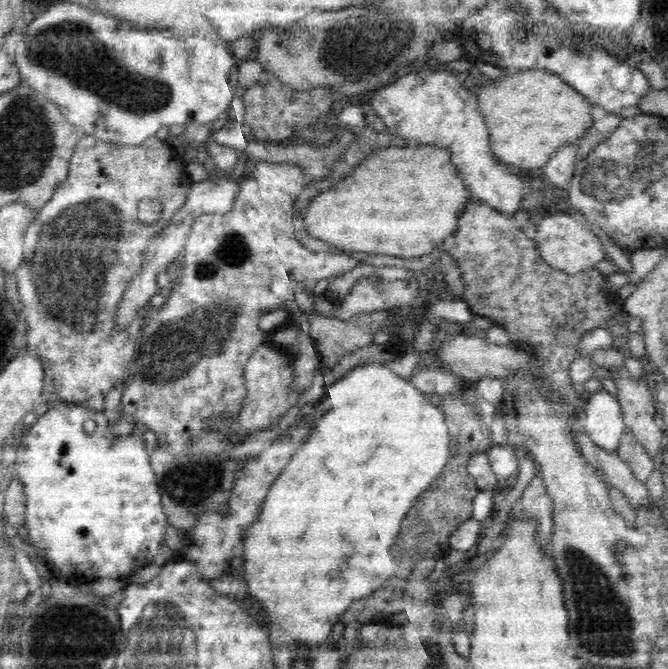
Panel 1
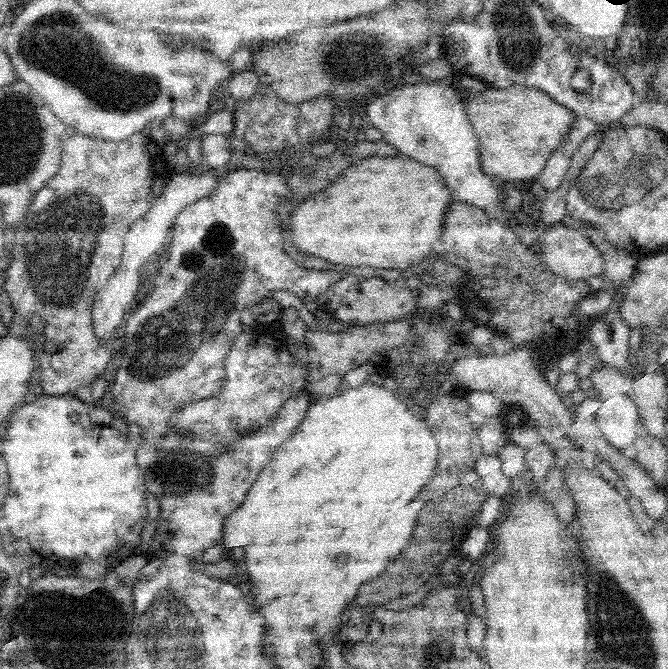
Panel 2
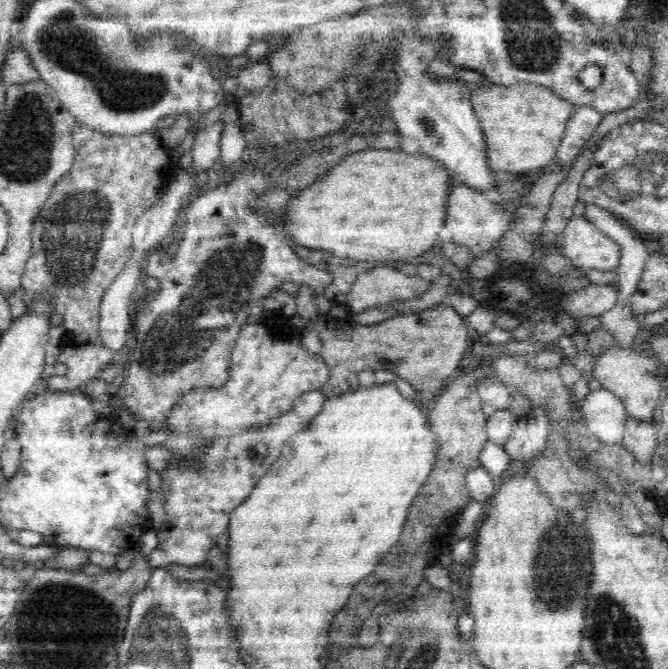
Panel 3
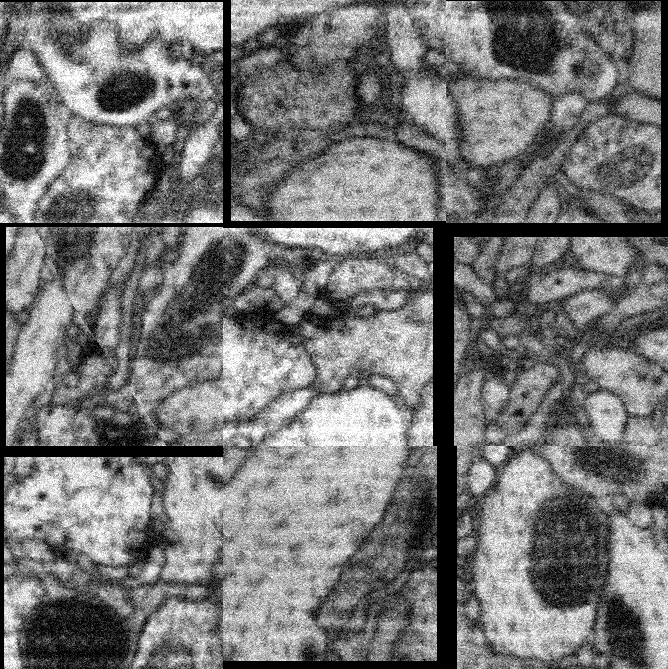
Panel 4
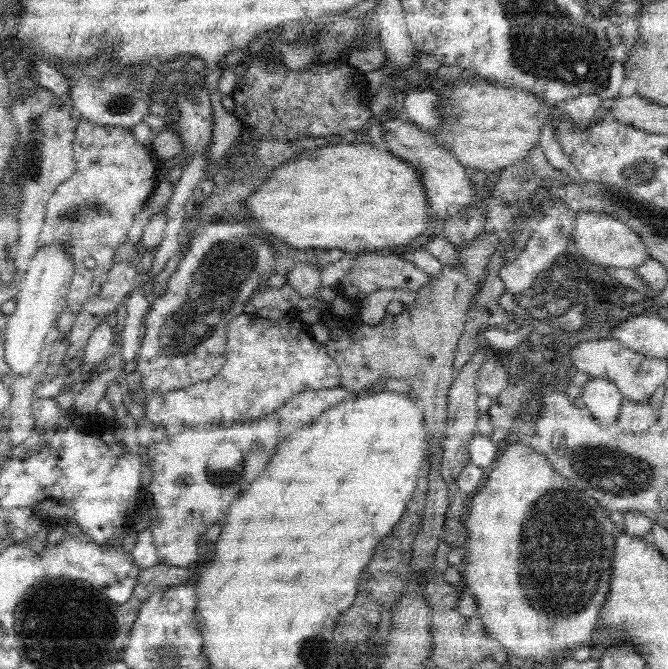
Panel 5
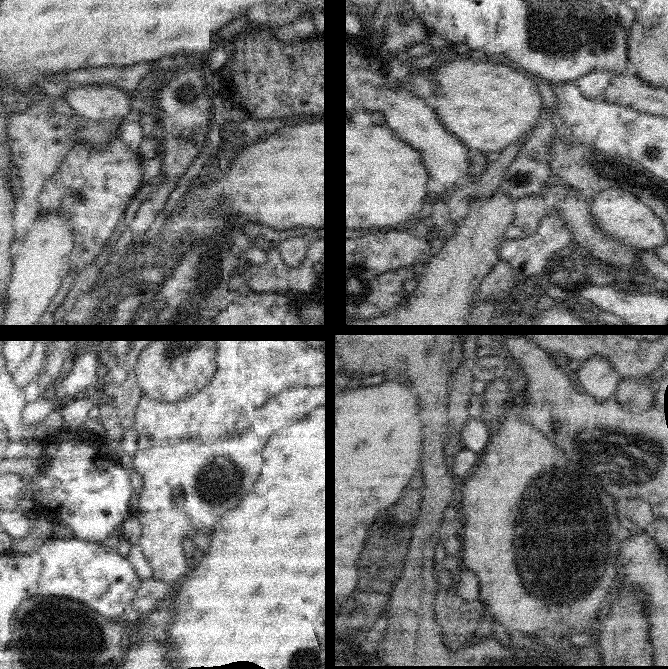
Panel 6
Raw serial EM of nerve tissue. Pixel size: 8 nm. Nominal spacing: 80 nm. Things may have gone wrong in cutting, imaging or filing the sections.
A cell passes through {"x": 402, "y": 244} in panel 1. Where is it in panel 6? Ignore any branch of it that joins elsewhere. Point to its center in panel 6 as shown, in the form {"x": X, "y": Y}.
{"x": 310, "y": 174}

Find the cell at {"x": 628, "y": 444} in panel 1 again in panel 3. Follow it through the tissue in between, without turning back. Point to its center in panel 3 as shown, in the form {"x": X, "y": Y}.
{"x": 640, "y": 438}

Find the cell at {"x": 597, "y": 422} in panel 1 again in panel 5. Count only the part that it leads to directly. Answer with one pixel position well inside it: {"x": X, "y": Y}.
{"x": 602, "y": 396}

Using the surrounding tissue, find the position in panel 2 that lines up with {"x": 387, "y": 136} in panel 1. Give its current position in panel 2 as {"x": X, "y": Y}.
{"x": 381, "y": 151}

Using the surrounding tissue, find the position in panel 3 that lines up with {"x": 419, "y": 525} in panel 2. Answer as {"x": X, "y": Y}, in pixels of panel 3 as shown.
{"x": 409, "y": 529}

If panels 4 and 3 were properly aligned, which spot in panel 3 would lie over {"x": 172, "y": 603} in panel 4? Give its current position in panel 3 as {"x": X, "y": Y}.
{"x": 163, "y": 585}

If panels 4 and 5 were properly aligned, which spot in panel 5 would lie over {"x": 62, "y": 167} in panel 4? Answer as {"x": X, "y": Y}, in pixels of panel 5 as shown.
{"x": 68, "y": 172}

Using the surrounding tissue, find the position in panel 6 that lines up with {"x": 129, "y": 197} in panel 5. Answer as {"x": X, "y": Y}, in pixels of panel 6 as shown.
{"x": 120, "y": 195}

